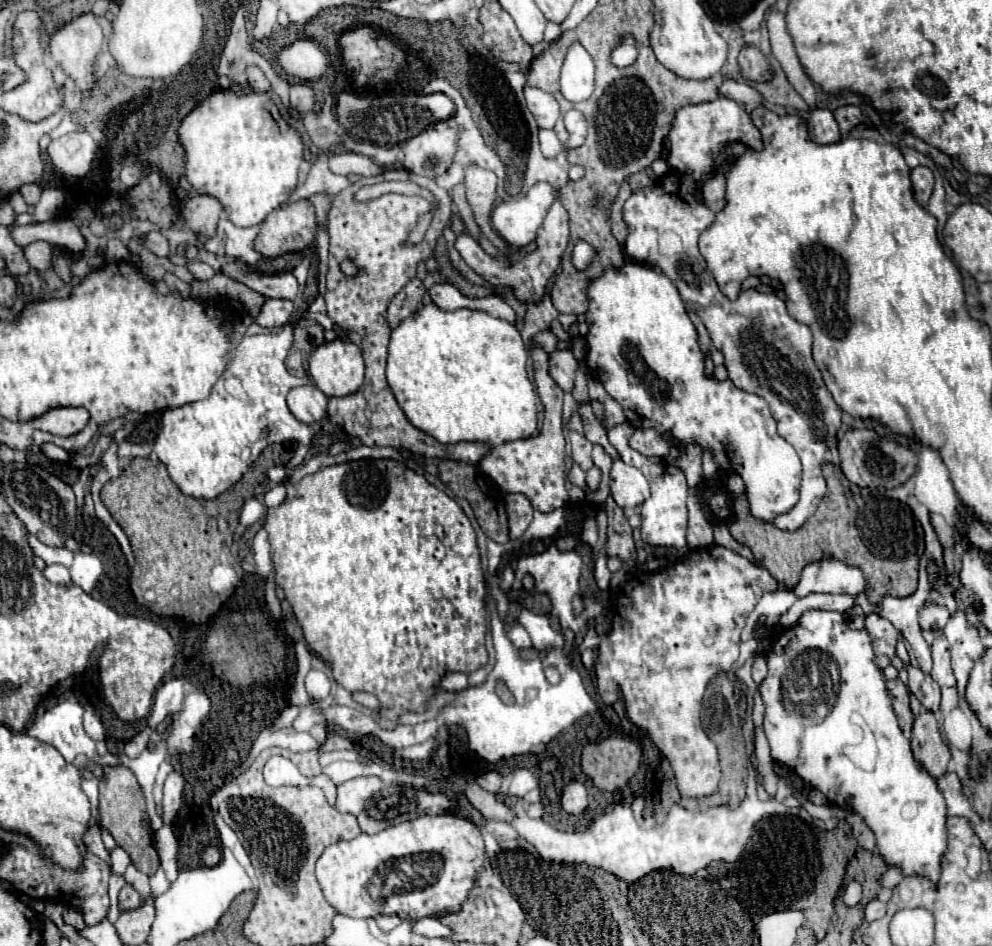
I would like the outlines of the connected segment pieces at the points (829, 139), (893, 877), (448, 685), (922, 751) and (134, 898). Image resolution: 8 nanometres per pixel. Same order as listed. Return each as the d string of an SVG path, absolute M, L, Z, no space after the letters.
M812 109L812 115L808 119L808 131L810 131L810 139L820 145L840 141L838 123L832 111L828 109Z
M888 867L888 871L886 871L884 877L882 877L882 885L892 889L892 887L896 887L900 881L902 881L902 873L900 873L900 869L898 869L898 867Z
M450 673L440 683L442 691L462 691L466 687L468 687L468 675L466 673Z
M922 711L914 721L912 753L916 761L922 765L922 769L934 779L946 773L950 749L938 731L938 721L932 711Z
M126 883L126 885L122 887L118 899L120 899L120 909L122 909L122 911L128 911L128 909L132 909L132 907L140 907L140 903L142 903L138 891L136 891L130 883Z

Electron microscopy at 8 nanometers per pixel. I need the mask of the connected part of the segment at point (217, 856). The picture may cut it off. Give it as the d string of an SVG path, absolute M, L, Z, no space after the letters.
M208 843L208 845L204 845L204 849L200 851L200 859L202 859L202 863L204 863L204 865L214 867L214 865L216 865L216 863L222 859L222 853L220 853L218 845Z

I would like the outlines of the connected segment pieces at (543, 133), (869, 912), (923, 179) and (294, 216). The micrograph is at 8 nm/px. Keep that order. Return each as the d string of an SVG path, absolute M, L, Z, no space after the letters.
M540 129L540 149L542 149L542 155L546 159L554 159L554 157L558 157L562 153L562 145L560 145L554 131Z
M878 899L870 901L870 903L866 905L866 921L874 921L874 919L880 919L880 917L884 915L884 911L886 911L884 903L880 903Z
M916 167L912 169L912 191L914 199L924 207L932 195L934 189L934 175L926 167Z
M300 199L290 205L282 205L280 209L274 209L266 221L260 225L260 237L254 241L254 249L262 257L280 257L286 253L300 253L312 247L314 237L316 237L316 215L314 215L314 205L308 199Z

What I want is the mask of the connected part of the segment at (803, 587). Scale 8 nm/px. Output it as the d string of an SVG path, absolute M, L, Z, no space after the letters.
M822 559L810 563L802 571L802 579L794 593L806 597L810 593L848 593L858 595L866 587L866 579L860 569L850 567L838 559Z

